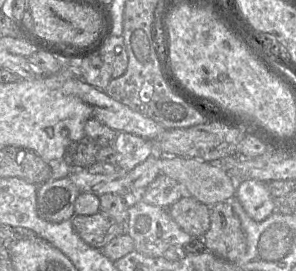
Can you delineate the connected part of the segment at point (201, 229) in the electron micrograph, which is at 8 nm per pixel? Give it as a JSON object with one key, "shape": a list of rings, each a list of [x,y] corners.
{"shape":[[[188,194],[168,208],[176,224],[193,238],[202,238],[210,227],[210,207]]]}

